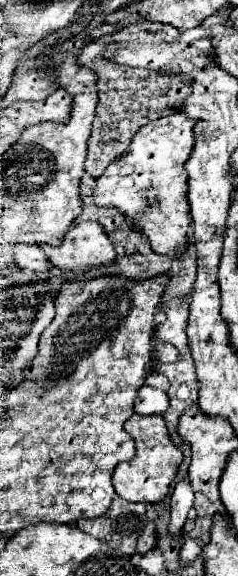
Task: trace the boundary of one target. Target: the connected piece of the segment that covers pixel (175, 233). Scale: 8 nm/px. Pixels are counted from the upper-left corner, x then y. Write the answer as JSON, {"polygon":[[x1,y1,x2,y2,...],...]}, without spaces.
{"polygon":[[174,112,146,124,138,132,128,152,104,170,94,186,94,204,114,206,124,216,130,228,144,234,152,252,180,256,186,252,192,234,190,204,186,200,186,170,184,164,194,148,194,120]]}

